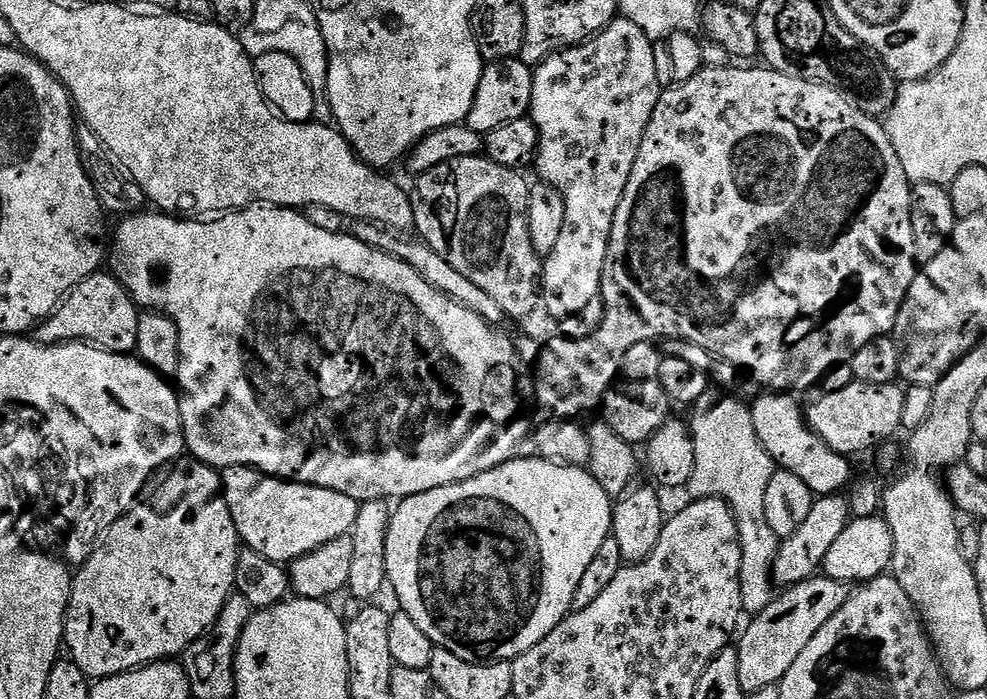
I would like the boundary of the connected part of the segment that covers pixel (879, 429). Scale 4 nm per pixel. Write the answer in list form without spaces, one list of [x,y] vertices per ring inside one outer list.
[[[853,382],[846,390],[824,392],[821,400],[812,409],[807,409],[807,424],[826,446],[852,458],[855,452],[879,449],[893,439],[895,432],[901,431],[904,393],[905,389],[899,383],[874,386]]]

